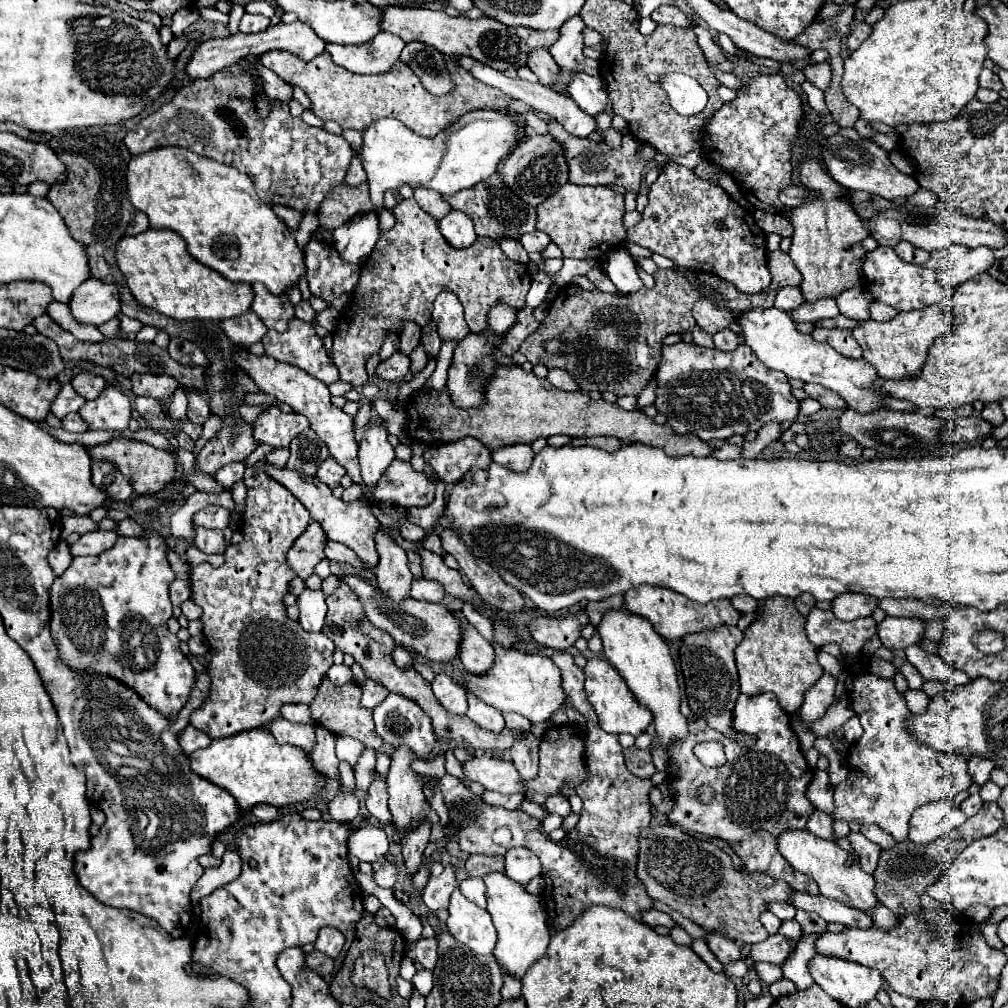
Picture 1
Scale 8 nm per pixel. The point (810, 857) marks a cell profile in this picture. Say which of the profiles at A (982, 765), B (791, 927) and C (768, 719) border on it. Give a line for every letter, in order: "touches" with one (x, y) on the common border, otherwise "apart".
A: apart
B: apart
C: touches (790, 863)

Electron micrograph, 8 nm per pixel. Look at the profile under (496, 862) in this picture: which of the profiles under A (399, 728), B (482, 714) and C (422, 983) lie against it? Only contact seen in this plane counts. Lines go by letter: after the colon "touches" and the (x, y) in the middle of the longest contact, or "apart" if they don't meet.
A: apart
B: apart
C: apart

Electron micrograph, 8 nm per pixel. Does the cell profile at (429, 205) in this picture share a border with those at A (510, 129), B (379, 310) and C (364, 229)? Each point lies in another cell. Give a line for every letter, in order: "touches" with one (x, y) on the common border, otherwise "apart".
A: touches (429, 188)
B: touches (424, 210)
C: apart

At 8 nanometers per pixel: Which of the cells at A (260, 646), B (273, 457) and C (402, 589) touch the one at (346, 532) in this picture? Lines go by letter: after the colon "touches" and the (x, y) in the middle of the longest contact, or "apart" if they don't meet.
A: touches (288, 491)
B: touches (273, 465)
C: touches (376, 547)

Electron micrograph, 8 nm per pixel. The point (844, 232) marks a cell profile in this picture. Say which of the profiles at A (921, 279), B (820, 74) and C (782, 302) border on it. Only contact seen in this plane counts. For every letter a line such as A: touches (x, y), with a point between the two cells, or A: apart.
A: touches (862, 270)
B: apart
C: touches (802, 293)

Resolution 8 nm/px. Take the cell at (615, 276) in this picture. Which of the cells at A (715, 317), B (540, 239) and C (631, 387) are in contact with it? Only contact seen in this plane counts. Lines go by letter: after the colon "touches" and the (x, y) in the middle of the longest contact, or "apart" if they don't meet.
A: apart
B: apart
C: touches (632, 292)

